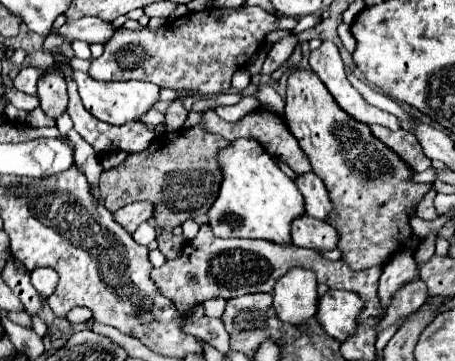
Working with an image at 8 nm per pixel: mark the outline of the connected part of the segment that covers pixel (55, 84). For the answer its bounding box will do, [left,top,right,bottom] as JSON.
[38,75,68,119]

